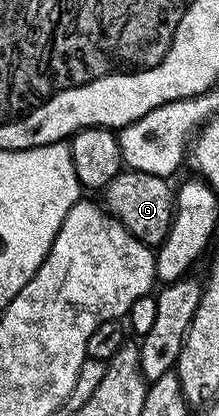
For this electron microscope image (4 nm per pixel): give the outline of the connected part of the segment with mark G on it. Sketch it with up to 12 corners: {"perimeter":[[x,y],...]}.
{"perimeter":[[126,169],[102,203],[155,249],[175,215],[175,188],[161,175]]}

